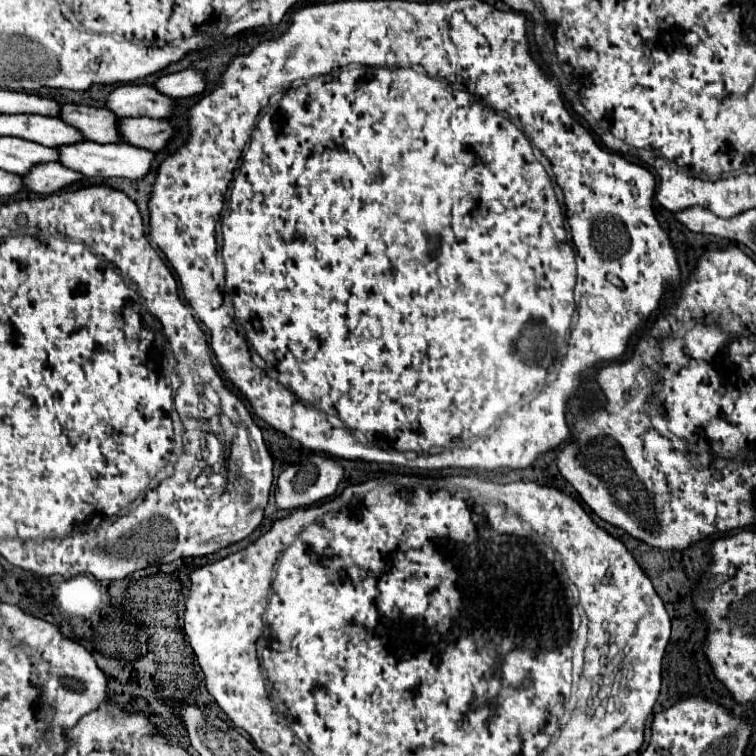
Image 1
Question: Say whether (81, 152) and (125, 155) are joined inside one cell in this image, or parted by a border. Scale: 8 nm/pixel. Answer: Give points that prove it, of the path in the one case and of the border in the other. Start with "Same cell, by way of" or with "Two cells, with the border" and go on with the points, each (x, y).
Same cell, by way of (94, 150)

